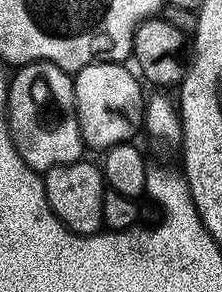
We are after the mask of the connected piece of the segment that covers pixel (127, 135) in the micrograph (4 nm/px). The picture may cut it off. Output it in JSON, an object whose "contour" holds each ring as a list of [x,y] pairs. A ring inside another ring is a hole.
{"contour":[[[93,62],[74,73],[73,91],[76,98],[76,114],[80,122],[81,138],[88,149],[98,152],[109,150],[115,144],[128,142],[134,139],[136,130],[140,129],[144,119],[145,92],[142,92],[142,83],[136,73],[124,63]]]}

